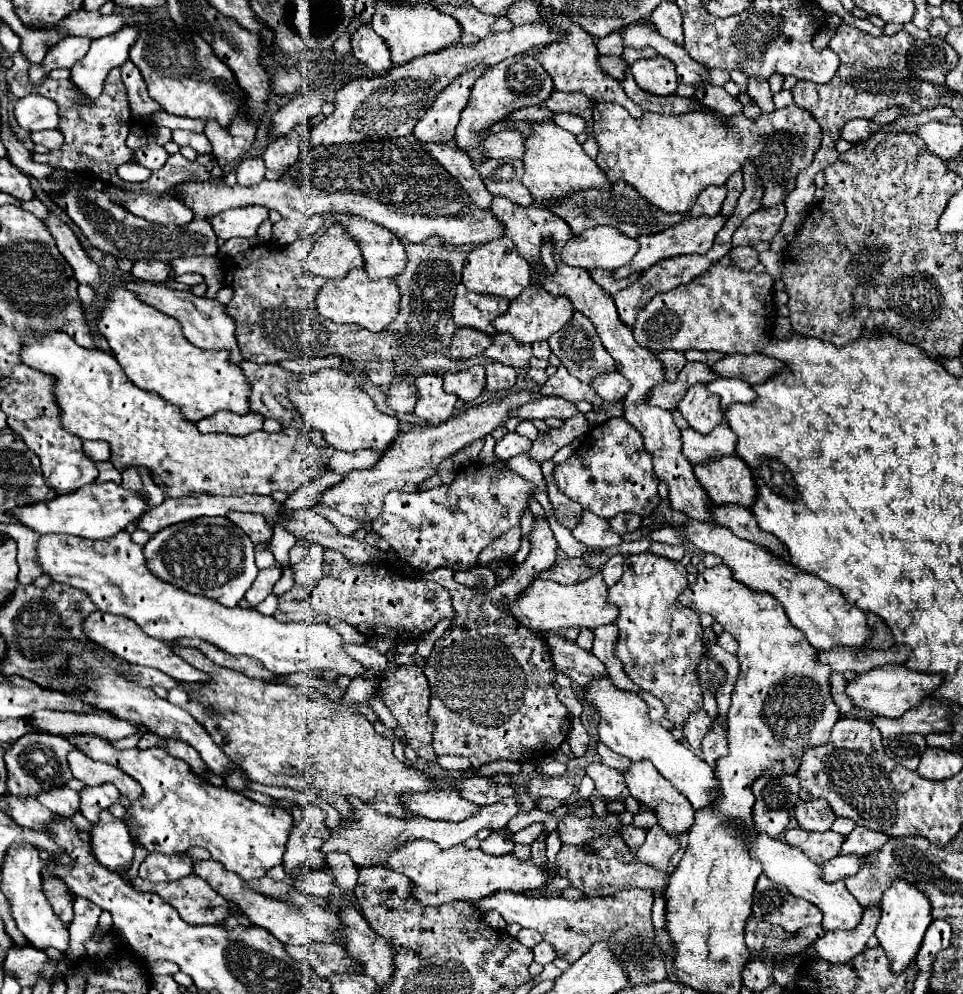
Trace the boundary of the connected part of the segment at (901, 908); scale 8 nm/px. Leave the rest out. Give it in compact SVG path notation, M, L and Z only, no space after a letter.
M904 879L892 881L888 891L884 891L882 895L882 915L876 927L876 937L892 963L892 971L902 971L910 965L910 961L916 957L922 945L924 933L930 923L932 923L932 913L928 897L918 887L904 883Z

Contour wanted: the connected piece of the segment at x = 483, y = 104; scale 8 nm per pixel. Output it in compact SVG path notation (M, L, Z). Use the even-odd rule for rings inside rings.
M532 53L516 55L512 59L504 59L496 67L490 67L474 83L474 89L472 89L472 95L468 99L468 105L462 111L460 123L456 127L456 137L454 137L456 147L466 149L468 157L472 159L472 163L478 165L480 161L484 161L484 155L480 151L480 143L486 137L486 135L478 135L478 133L486 131L488 127L492 127L494 123L504 119L504 115L510 115L512 111L516 111L520 107L542 103L544 99L550 97L552 91L554 91L552 77L544 71L544 67L540 67L540 63L536 63Z

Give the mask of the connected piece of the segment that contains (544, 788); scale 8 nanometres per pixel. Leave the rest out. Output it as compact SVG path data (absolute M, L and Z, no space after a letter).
M542 777L532 779L528 785L528 795L536 801L542 797L554 797L566 801L574 793L574 779L570 777Z

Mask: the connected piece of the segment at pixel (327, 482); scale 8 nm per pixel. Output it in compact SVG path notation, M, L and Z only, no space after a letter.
M324 473L320 479L314 479L314 481L308 481L306 485L302 485L296 493L292 493L286 501L284 501L284 507L286 509L306 509L306 507L312 507L318 503L320 495L330 489L332 485L340 483L344 477L342 475L336 475L336 473Z

